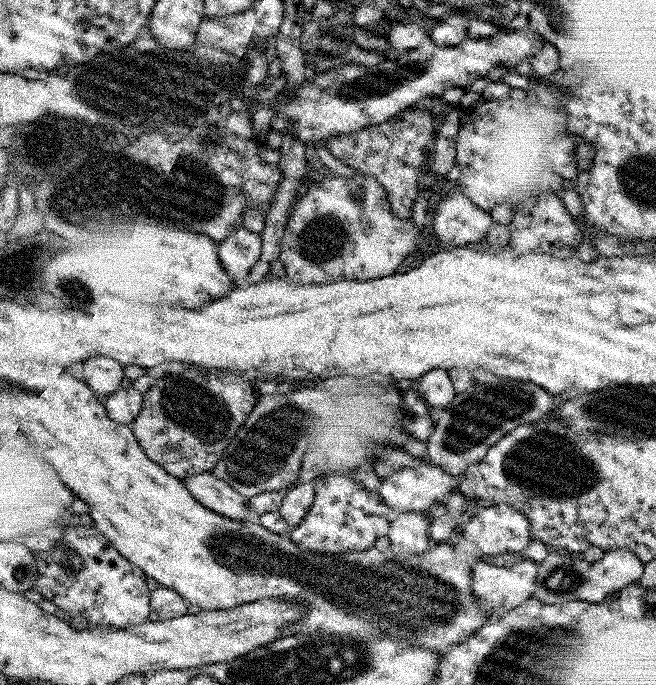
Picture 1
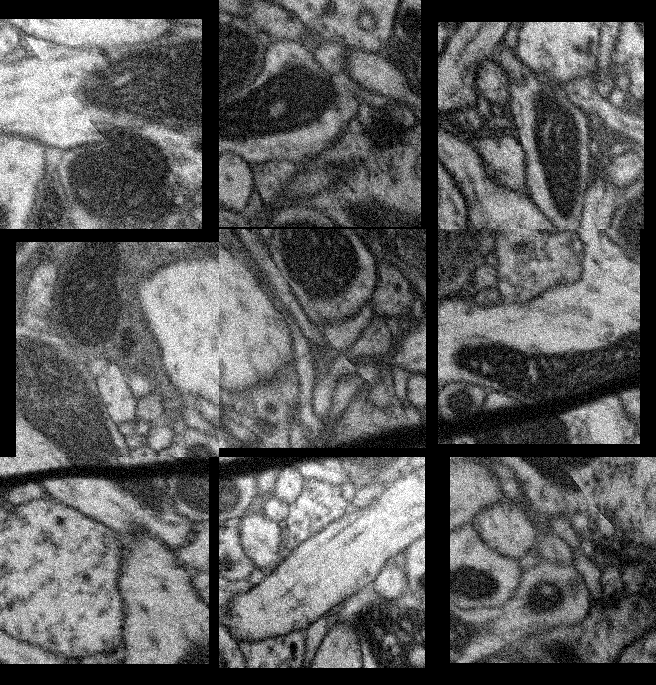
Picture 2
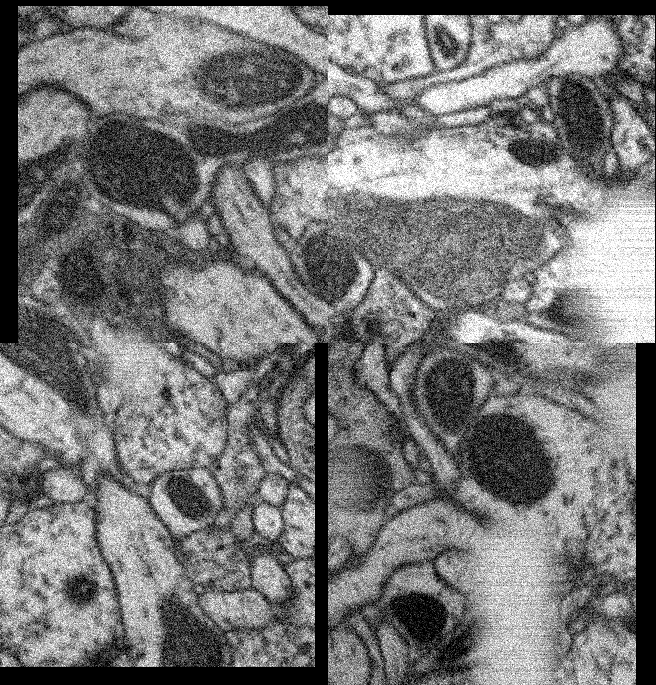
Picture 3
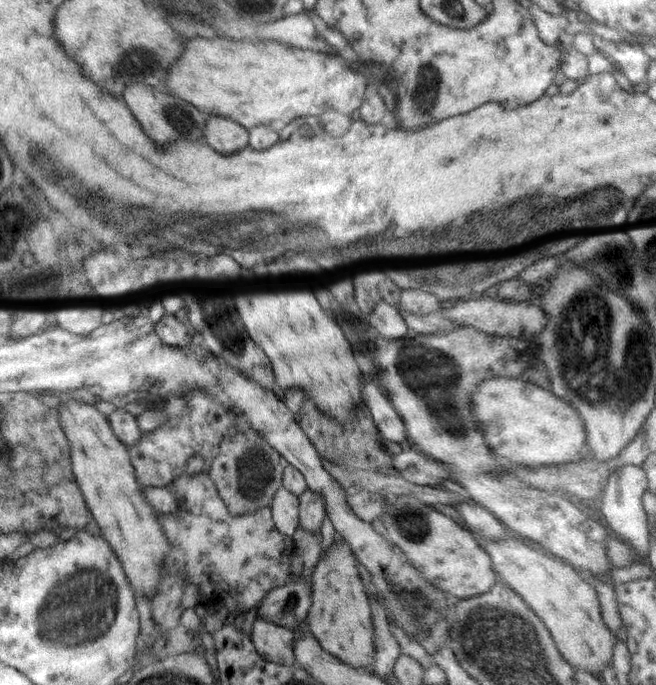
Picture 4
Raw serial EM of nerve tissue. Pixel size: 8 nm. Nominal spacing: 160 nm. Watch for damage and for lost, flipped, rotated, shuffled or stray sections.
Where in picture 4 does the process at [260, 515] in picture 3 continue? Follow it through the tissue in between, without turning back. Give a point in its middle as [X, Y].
[286, 508]

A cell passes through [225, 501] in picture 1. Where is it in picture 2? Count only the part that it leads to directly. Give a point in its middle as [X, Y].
[262, 540]

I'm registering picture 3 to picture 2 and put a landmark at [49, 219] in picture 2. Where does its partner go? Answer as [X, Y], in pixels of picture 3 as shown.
[70, 197]

